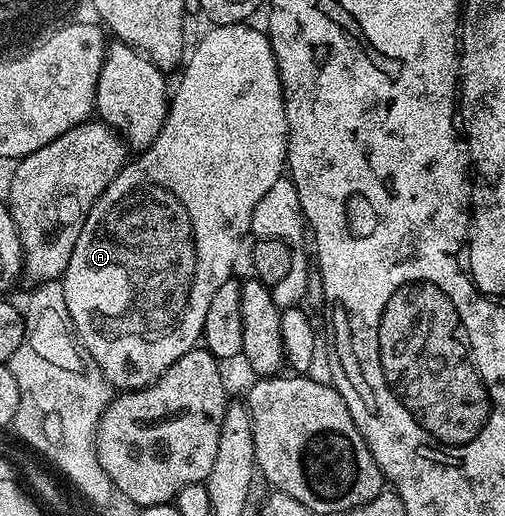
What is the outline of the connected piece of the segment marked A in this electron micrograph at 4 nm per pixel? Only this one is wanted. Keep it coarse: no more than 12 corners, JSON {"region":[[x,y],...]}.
{"region":[[213,26],[60,279],[114,391],[202,341],[286,173],[268,33]]}

